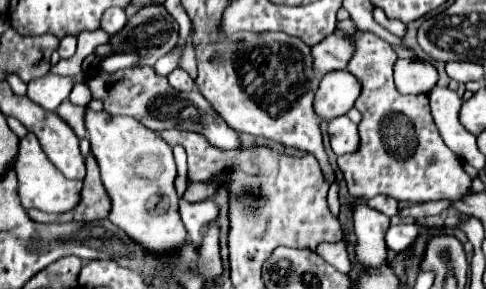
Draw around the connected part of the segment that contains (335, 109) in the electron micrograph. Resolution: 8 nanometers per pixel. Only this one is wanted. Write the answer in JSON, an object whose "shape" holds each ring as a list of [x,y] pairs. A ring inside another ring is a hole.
{"shape":[[[348,69],[328,73],[324,75],[316,91],[314,109],[326,121],[330,117],[346,115],[354,107],[354,101],[358,99],[360,91],[360,81],[352,73],[348,73]]]}

